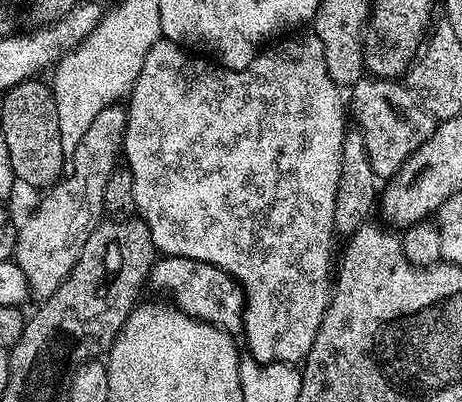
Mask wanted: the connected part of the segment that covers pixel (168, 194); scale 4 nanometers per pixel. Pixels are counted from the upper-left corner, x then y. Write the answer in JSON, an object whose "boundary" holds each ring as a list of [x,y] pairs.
{"boundary":[[[313,34],[299,36],[296,40],[283,40],[276,48],[268,47],[260,51],[258,56],[253,58],[253,62],[245,70],[234,72],[228,68],[220,68],[218,64],[199,54],[192,54],[188,49],[180,48],[172,40],[160,38],[158,42],[145,54],[145,62],[141,66],[141,74],[137,74],[137,82],[131,87],[127,109],[127,129],[123,135],[123,151],[125,166],[133,174],[133,194],[135,195],[134,211],[140,220],[145,221],[149,226],[149,234],[153,240],[156,253],[163,256],[180,256],[181,258],[193,258],[197,262],[207,262],[221,270],[228,272],[236,282],[243,285],[243,330],[242,335],[247,336],[246,351],[258,364],[291,364],[298,365],[306,360],[309,350],[313,346],[313,338],[317,338],[317,330],[323,321],[323,315],[327,309],[327,303],[331,301],[331,289],[333,287],[333,260],[331,255],[335,252],[335,239],[337,233],[333,222],[333,208],[337,206],[337,178],[341,178],[341,150],[343,149],[343,137],[349,131],[349,120],[345,115],[345,96],[338,84],[329,78],[329,66],[325,66],[325,50],[321,46],[321,38]]]}

